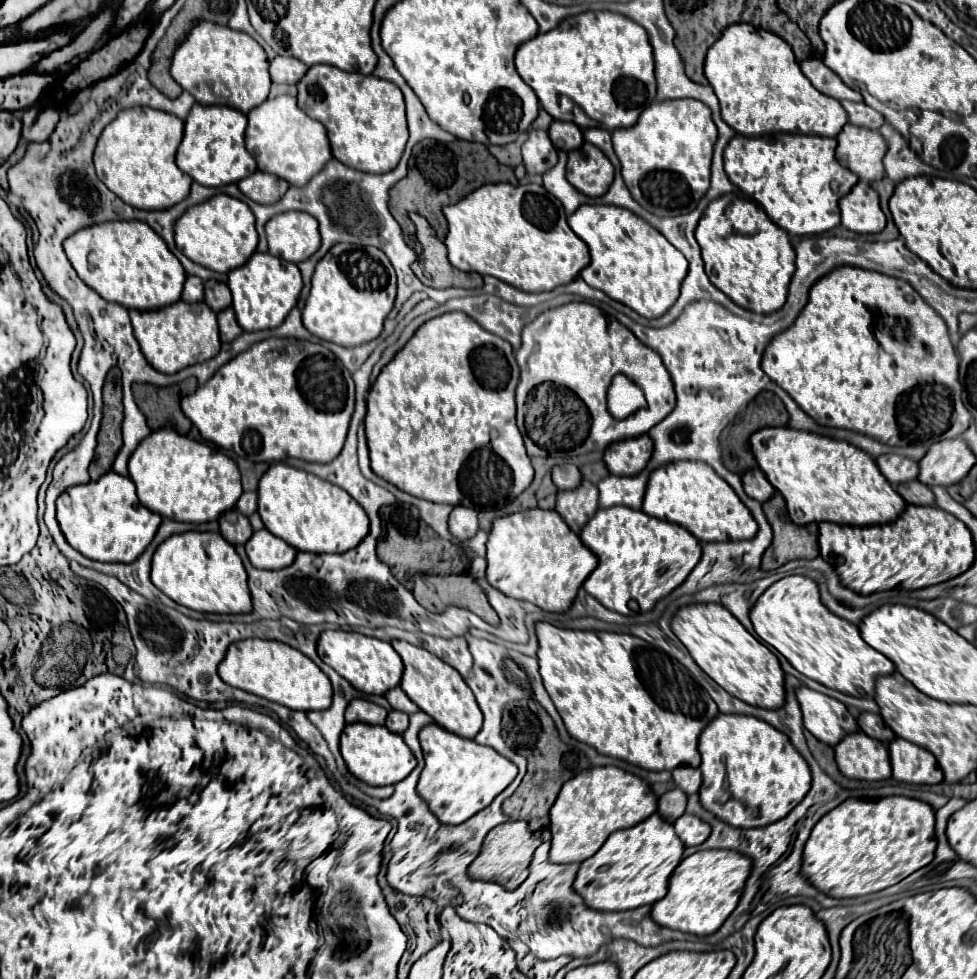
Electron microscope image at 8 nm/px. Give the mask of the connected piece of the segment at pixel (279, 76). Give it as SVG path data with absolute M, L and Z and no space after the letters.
M277 56L269 64L269 74L275 84L297 84L307 70L309 68L303 62L289 56Z

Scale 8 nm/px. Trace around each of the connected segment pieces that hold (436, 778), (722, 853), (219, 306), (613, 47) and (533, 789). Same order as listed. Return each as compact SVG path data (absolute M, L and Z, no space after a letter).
M427 724L421 730L419 740L425 756L425 768L417 784L417 794L443 824L461 824L469 820L487 808L517 776L517 766L493 748L477 746L473 740L455 736L437 724Z
M703 850L685 858L669 880L669 892L653 906L653 918L665 928L689 934L707 936L721 928L721 924L735 910L745 880L751 872L751 858L735 850Z
M207 280L205 282L205 302L207 306L211 306L211 310L221 312L231 306L231 290L223 282Z
M585 12L565 18L555 30L537 34L517 48L515 66L519 76L537 94L543 110L555 120L577 122L589 128L629 128L635 126L643 106L651 104L657 94L653 72L653 50L647 32L625 16L613 12Z
M531 698L507 704L501 726L503 726L501 734L507 746L515 746L515 750L521 752L521 756L525 756L529 762L523 782L519 784L515 794L503 802L503 812L511 820L525 820L531 832L541 830L549 826L549 808L553 806L563 782L567 782L573 776L569 770L565 770L561 762L563 754L567 752L567 744L561 742L551 716L543 710L543 706L539 706L539 702Z

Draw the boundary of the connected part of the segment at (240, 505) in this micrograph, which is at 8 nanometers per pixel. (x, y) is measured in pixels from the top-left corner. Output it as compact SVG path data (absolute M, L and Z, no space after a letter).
M243 492L237 500L237 510L245 516L251 516L257 510L257 492Z

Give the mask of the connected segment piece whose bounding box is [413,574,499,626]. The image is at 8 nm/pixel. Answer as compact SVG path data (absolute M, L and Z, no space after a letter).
M469 574L453 576L415 576L415 600L429 612L443 612L447 606L467 608L485 622L499 626L499 616L487 600L483 588Z

